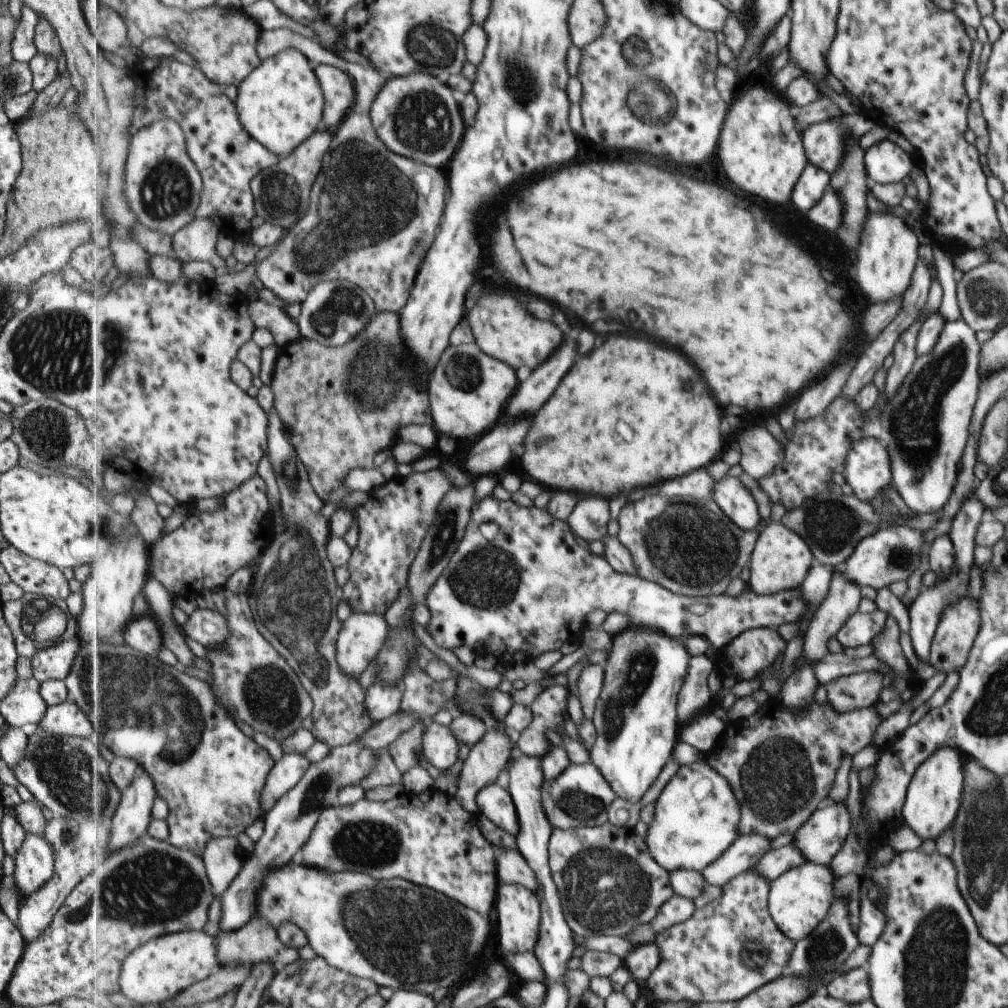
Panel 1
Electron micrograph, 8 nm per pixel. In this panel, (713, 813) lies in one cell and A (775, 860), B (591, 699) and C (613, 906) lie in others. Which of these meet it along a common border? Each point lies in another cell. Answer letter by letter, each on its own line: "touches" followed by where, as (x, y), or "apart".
A: apart
B: apart
C: touches (654, 858)

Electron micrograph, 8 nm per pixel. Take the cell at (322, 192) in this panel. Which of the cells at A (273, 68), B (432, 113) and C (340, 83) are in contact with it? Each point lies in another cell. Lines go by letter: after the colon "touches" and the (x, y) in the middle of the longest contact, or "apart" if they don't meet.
A: touches (285, 50)
B: touches (386, 144)
C: touches (349, 76)

